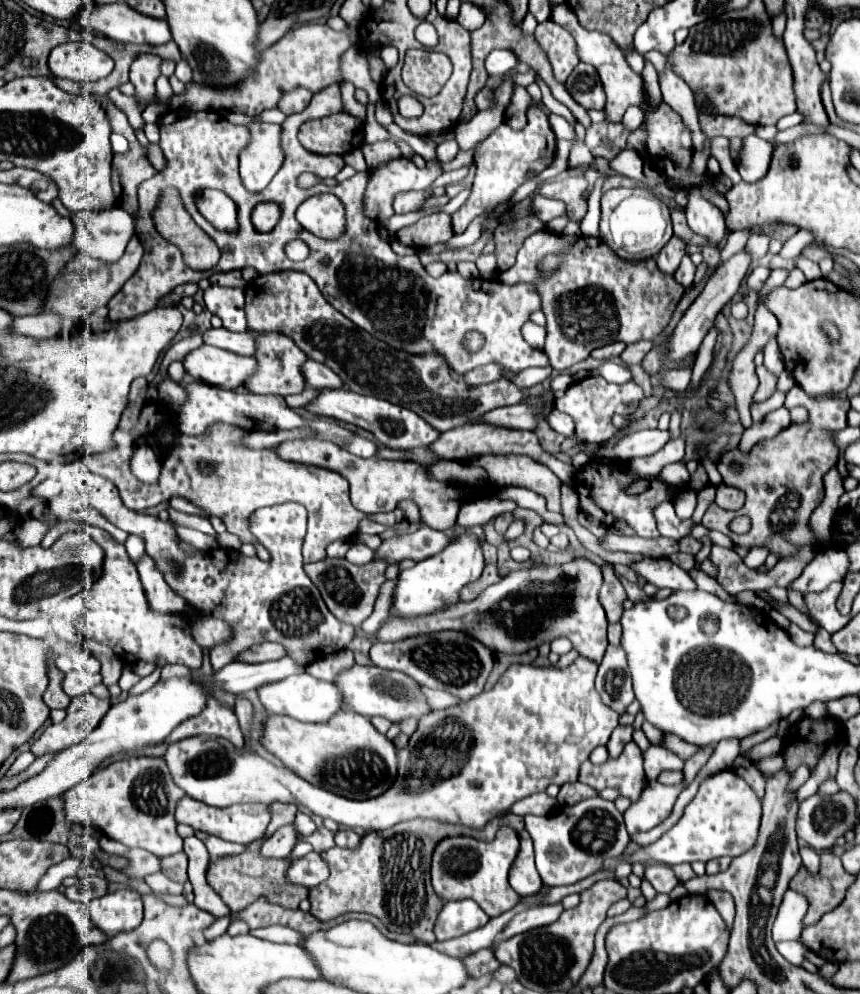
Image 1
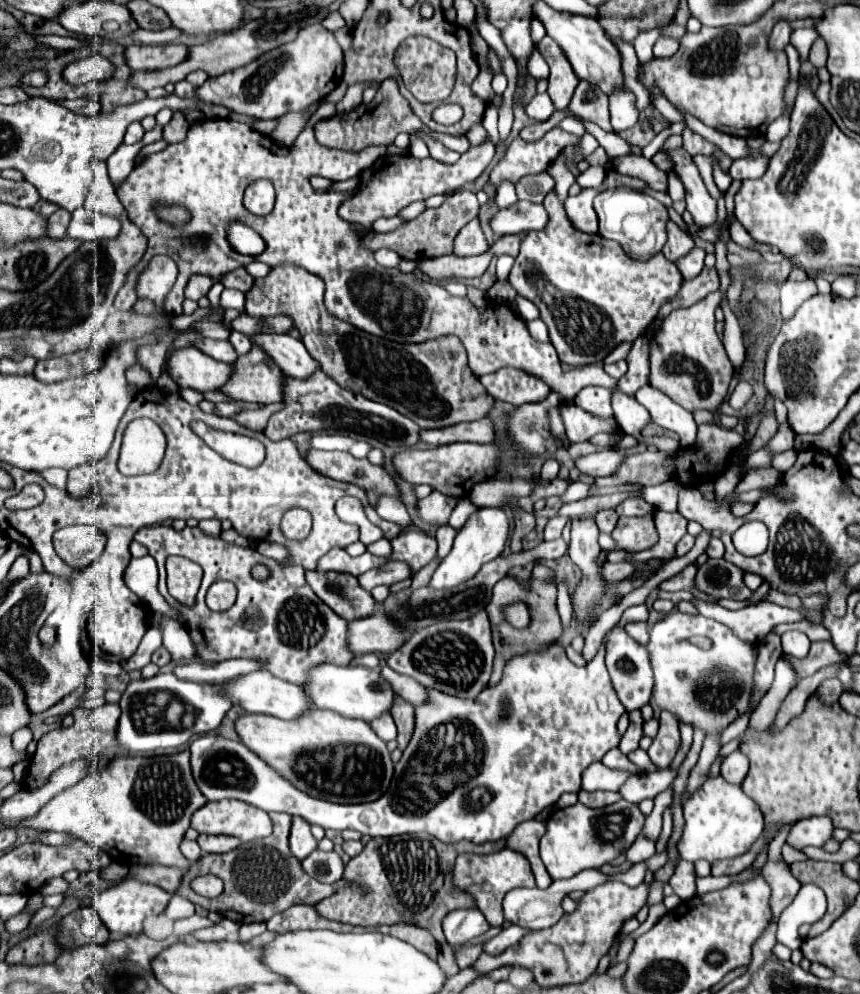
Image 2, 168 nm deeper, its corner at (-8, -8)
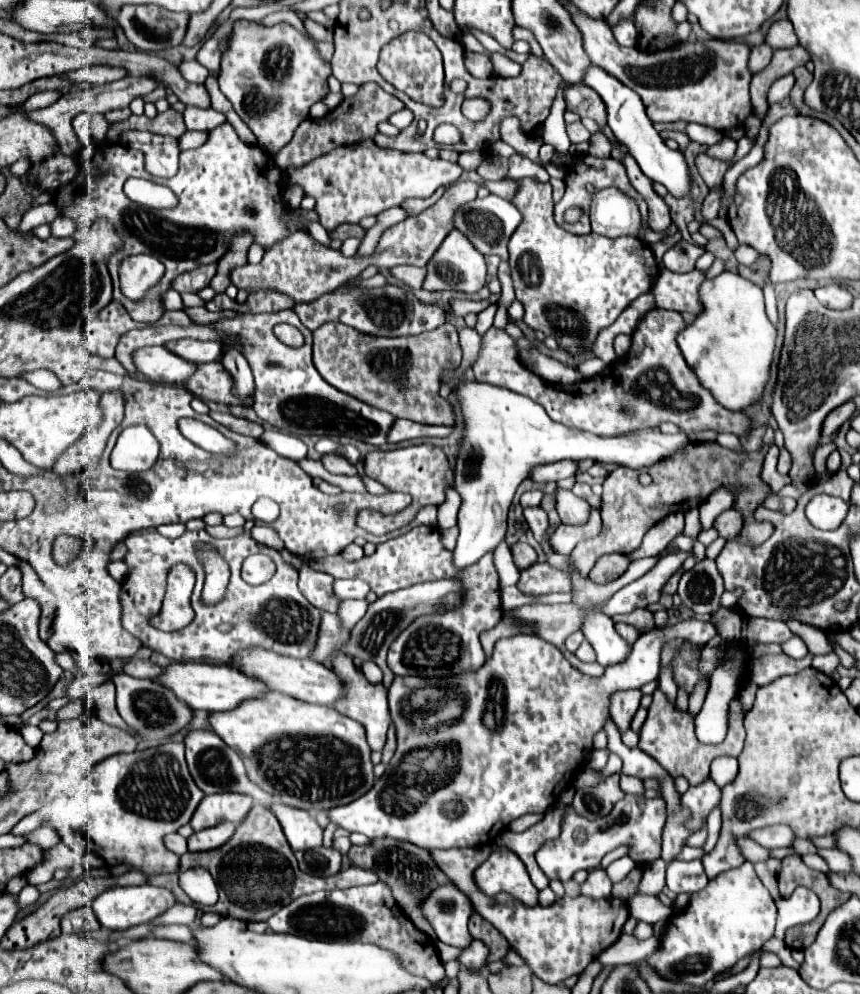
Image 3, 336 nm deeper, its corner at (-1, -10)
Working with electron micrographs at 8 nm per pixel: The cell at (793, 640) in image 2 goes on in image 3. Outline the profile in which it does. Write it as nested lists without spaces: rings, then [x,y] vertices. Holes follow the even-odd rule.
[[[791,636],[789,640],[781,642],[781,648],[783,648],[783,652],[787,656],[793,656],[793,658],[803,658],[809,652],[807,646],[805,646],[805,642],[799,636]]]

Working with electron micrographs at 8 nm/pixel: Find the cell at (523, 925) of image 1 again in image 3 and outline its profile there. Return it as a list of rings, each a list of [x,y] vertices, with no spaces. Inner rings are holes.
[[[473,940],[471,946],[467,946],[467,948],[461,952],[459,962],[461,962],[463,968],[481,970],[481,968],[485,968],[487,958],[489,958],[489,948],[487,948],[481,940]]]

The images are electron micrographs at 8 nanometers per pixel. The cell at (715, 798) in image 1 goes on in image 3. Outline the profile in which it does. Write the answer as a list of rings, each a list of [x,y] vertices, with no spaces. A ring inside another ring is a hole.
[[[705,780],[701,786],[689,788],[681,796],[681,806],[689,810],[689,820],[685,826],[691,832],[699,832],[707,824],[707,816],[713,808],[719,808],[721,804],[721,788],[713,780]]]

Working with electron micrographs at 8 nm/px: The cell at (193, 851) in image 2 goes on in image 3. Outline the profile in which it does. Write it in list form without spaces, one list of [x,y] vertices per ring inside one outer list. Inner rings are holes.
[[[169,834],[167,838],[165,838],[165,846],[171,850],[171,852],[175,852],[177,856],[183,856],[185,852],[187,852],[187,840],[181,836],[181,834]]]

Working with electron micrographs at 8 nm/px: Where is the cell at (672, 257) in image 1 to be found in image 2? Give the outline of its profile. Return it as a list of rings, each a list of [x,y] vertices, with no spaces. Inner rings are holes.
[[[672,220],[666,224],[666,228],[668,228],[668,240],[666,240],[662,252],[664,252],[664,256],[668,256],[668,260],[674,262],[692,250],[694,240],[690,238],[690,234],[680,230]]]

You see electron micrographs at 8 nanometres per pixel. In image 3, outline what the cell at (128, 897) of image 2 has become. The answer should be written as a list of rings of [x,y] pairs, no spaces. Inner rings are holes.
[[[151,884],[127,886],[127,888],[111,888],[111,890],[105,890],[103,894],[99,894],[91,902],[91,906],[93,906],[95,914],[97,914],[97,920],[107,930],[127,930],[131,926],[147,924],[153,918],[157,918],[159,914],[163,914],[173,904],[175,904],[175,898],[173,898],[173,894],[169,890],[157,888],[157,886],[151,886]]]

